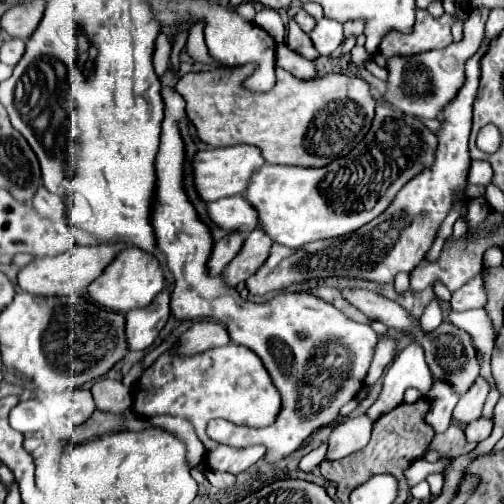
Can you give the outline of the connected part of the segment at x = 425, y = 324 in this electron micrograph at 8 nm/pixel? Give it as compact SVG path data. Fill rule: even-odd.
M438 298L436 300L432 300L430 304L428 304L428 308L424 310L424 314L422 314L422 318L420 318L420 326L422 326L422 330L426 332L426 334L430 334L432 330L436 330L440 324L442 324L442 310L440 310L440 304L438 304Z

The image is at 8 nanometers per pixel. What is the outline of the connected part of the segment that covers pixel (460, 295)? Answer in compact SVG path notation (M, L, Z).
M478 274L466 286L462 286L462 288L453 292L450 304L451 308L458 312L472 310L472 308L482 308L486 304L482 274Z

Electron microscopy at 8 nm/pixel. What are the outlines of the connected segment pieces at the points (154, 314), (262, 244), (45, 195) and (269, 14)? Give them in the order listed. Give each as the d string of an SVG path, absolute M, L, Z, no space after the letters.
M164 288L164 294L160 294L160 308L144 308L144 310L130 310L126 314L126 336L130 350L146 350L164 324L170 318L170 288Z
M260 228L250 232L244 238L244 244L242 244L240 252L224 268L222 280L232 288L236 288L240 282L246 282L246 278L250 278L268 258L270 246L272 246L272 242L268 240L268 236Z
M40 186L40 190L34 196L34 208L38 210L40 216L44 216L48 220L60 220L66 214L62 196L48 192L44 186Z
M268 8L260 10L260 12L256 14L254 22L256 22L260 28L264 28L264 30L274 38L276 44L282 44L282 42L284 42L284 24L282 24L282 18L280 18L280 14L278 14L276 10L268 10Z

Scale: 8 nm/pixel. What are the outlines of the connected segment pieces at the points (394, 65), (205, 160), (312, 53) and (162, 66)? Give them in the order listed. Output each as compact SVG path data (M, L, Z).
M480 6L468 14L464 24L464 40L460 44L450 44L444 50L432 50L410 58L392 58L388 60L388 92L384 98L398 110L410 116L434 120L442 114L442 108L456 96L464 84L464 62L480 48L484 38L484 24L488 20L488 8Z
M230 146L230 148L206 148L198 150L192 160L192 174L194 174L194 188L200 200L210 202L234 194L244 194L252 174L258 166L264 164L264 158L256 146Z
M290 20L290 24L288 24L286 46L292 48L294 52L298 52L300 56L304 56L306 60L316 60L316 58L320 56L320 54L316 52L316 48L312 46L308 34L304 34L304 32L300 30L300 26L298 26L294 20Z
M160 34L160 36L156 38L156 46L154 46L154 60L152 60L154 70L156 70L156 74L158 74L158 76L162 76L162 74L168 70L170 50L172 50L172 46L170 46L168 38L166 38L164 34Z

